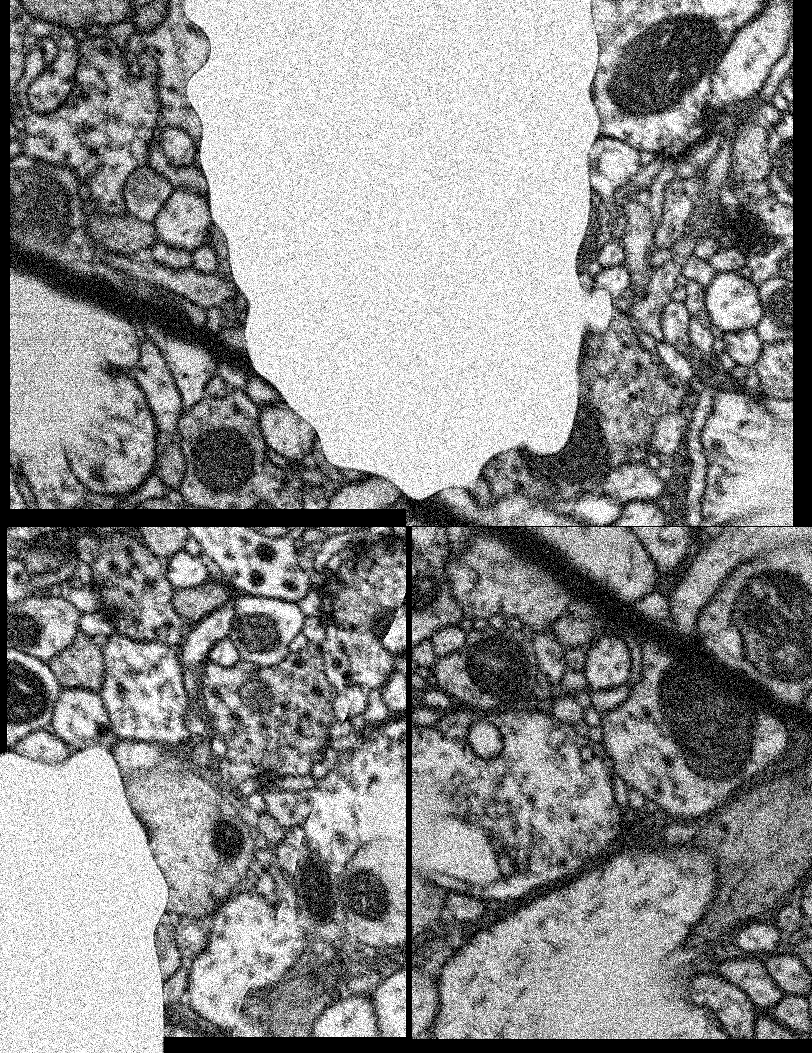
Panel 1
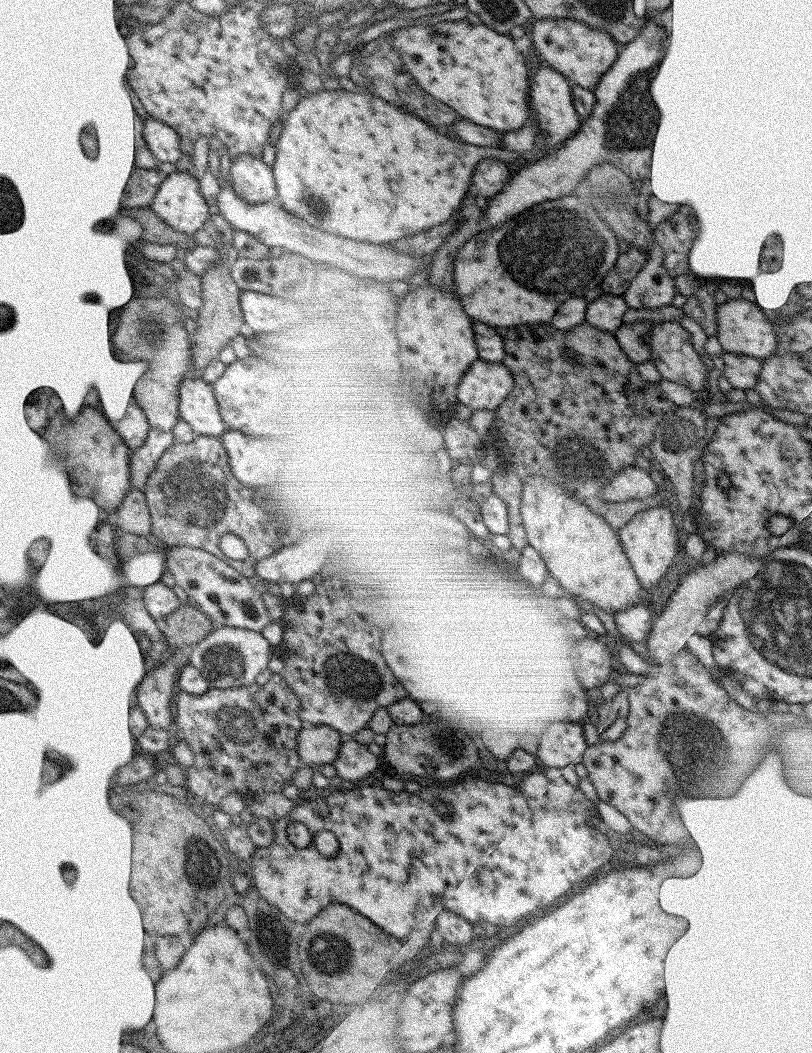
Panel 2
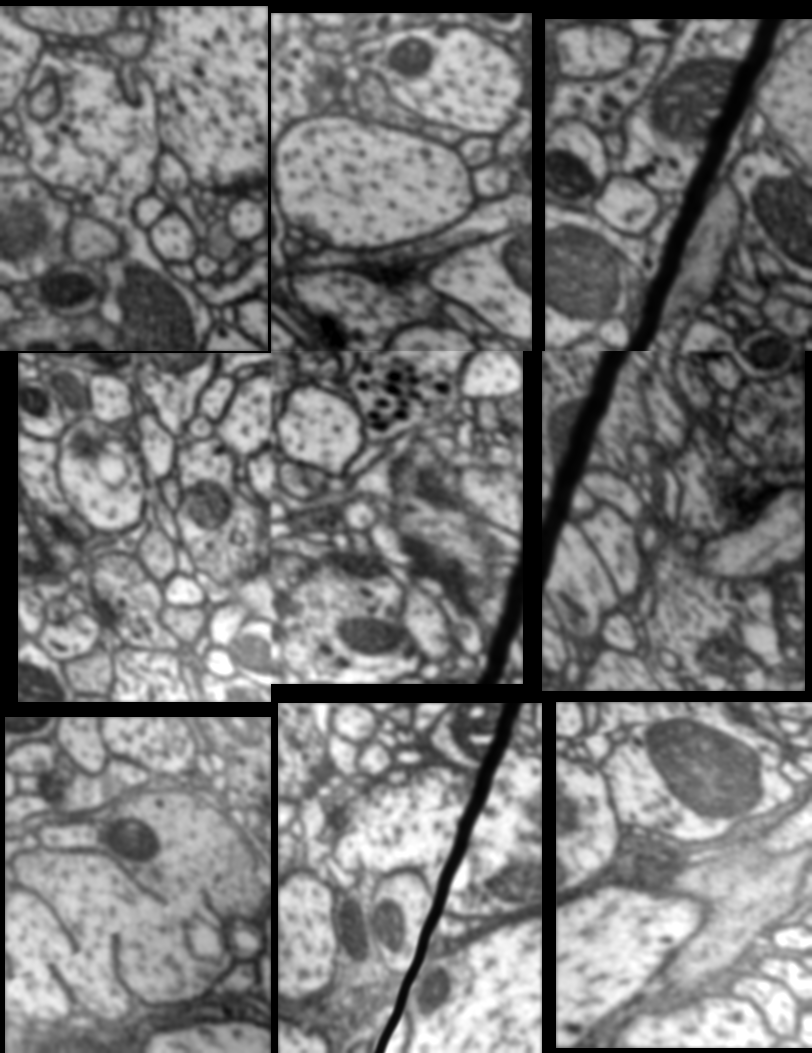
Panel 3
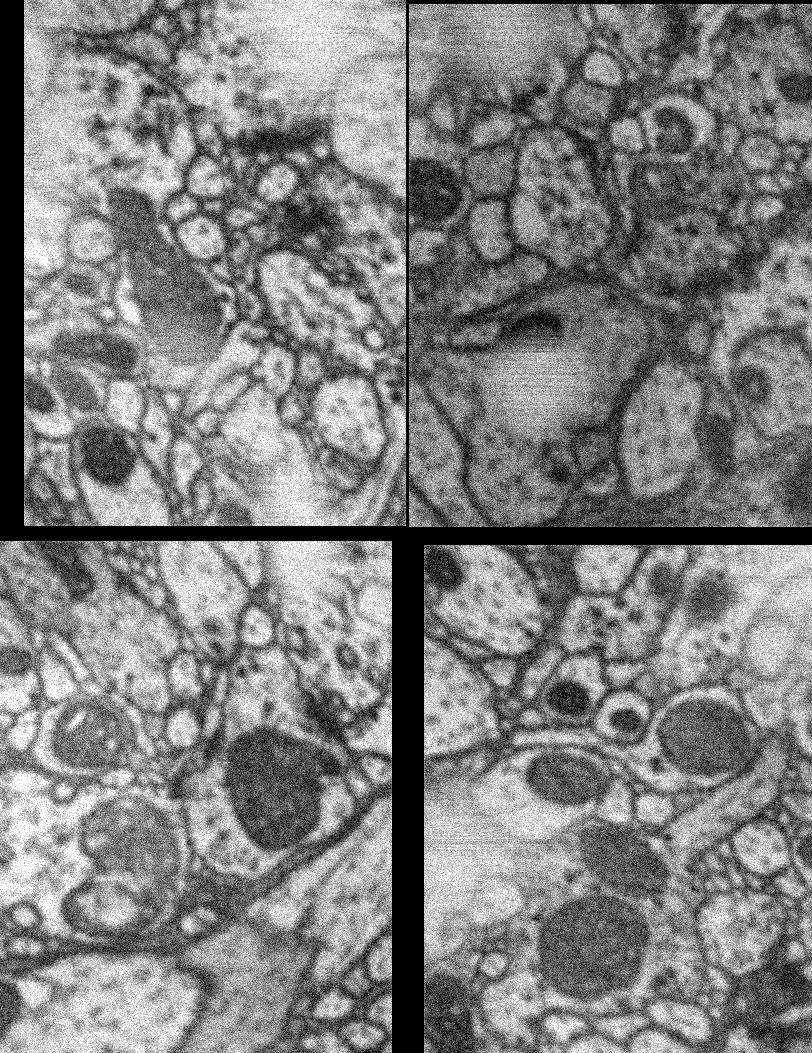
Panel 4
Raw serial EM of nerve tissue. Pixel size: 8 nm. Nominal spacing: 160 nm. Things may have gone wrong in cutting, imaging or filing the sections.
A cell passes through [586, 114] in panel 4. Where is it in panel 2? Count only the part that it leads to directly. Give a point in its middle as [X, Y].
[187, 626]

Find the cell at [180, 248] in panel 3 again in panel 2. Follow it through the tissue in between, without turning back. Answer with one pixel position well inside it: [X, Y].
[178, 201]

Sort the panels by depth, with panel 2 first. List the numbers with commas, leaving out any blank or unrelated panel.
2, 1, 3, 4

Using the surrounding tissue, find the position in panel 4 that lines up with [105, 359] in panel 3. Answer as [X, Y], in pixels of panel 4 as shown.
[113, 354]

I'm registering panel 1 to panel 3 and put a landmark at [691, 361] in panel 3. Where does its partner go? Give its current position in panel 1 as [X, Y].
[719, 344]

